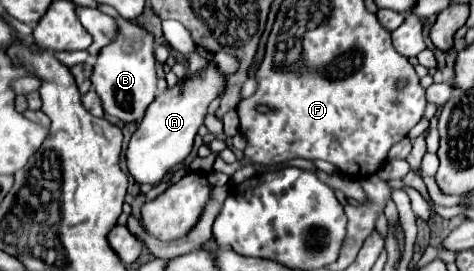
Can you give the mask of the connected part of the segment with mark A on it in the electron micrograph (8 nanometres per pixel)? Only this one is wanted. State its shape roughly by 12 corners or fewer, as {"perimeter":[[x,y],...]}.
{"perimeter":[[210,61],[150,103],[126,151],[136,183],[190,155],[228,75]]}

